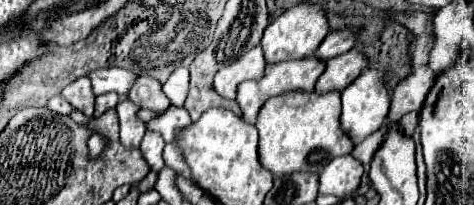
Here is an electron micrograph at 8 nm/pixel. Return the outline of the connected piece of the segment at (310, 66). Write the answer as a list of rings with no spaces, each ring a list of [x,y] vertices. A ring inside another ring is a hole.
[[[315,56],[299,58],[297,62],[279,62],[279,64],[267,66],[263,78],[259,78],[259,80],[245,80],[243,84],[239,84],[237,102],[239,102],[241,110],[243,110],[243,120],[249,122],[249,124],[255,124],[261,106],[263,106],[271,96],[285,94],[285,90],[307,90],[307,92],[311,92],[311,90],[315,88],[315,82],[317,82],[317,78],[321,76],[323,70],[325,70],[325,62],[317,60]]]

